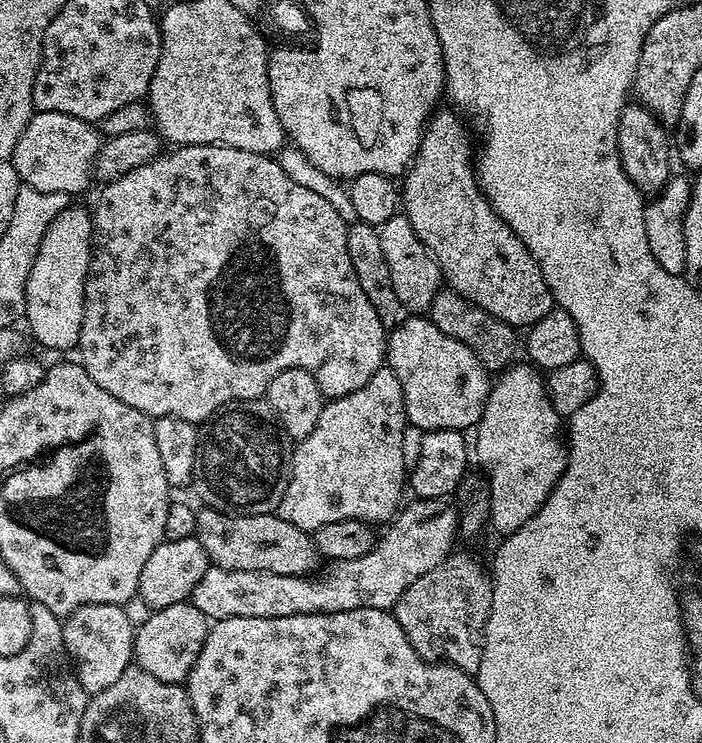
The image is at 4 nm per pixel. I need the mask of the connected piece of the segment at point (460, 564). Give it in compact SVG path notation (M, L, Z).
M453 554L445 558L430 574L422 574L407 588L394 605L394 615L398 626L410 638L410 646L424 660L452 664L455 668L469 674L475 674L482 662L484 649L484 627L492 605L492 577L472 556Z

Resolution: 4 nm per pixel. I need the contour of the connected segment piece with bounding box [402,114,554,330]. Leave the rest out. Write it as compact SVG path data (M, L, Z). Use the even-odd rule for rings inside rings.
M433 114L428 117L416 157L402 177L402 215L414 228L414 234L418 234L422 246L426 246L429 254L438 262L443 283L451 291L474 302L474 306L494 314L494 318L511 324L517 330L524 330L538 323L546 313L552 311L552 292L546 286L542 270L528 247L520 241L518 234L514 234L514 230L510 230L508 224L492 208L492 203L484 197L473 161L471 164L467 154L460 149L464 144L463 138L460 137L464 128L460 125L461 117L456 116ZM432 164L436 168L441 168L441 172L428 172ZM451 171L460 171L464 176L455 180Z

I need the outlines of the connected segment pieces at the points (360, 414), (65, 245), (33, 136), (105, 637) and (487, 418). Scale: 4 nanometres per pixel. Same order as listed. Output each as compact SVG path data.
M387 366L380 368L374 378L362 386L362 390L329 399L322 414L318 414L318 426L314 426L311 434L295 445L296 453L291 453L292 473L288 475L288 485L278 515L309 534L326 526L326 522L361 520L380 526L391 521L405 499L404 492L406 496L406 469L402 462L402 434L405 427L402 386Z
M75 206L64 208L58 218L50 222L26 282L26 325L42 347L64 352L79 345L84 321L84 291L91 260L92 212Z
M36 112L22 130L22 138L18 138L18 146L14 146L12 161L14 170L20 176L21 185L42 190L43 192L84 192L88 183L93 183L96 170L96 159L100 153L102 136L89 121L82 118L74 118L70 114L58 114L57 112Z
M87 604L74 610L63 621L64 648L85 692L95 694L114 686L133 663L134 627L127 611L118 604Z
M523 362L513 363L511 366L504 369L503 372L499 373L498 379L500 380L491 385L488 389L488 400L484 403L484 413L480 416L479 424L475 425L474 433L476 432L476 444L474 440L474 456L480 459L480 464L484 469L482 469L483 475L488 481L488 515L490 517L490 524L500 531L500 534L507 534L518 530L524 523L531 518L534 513L541 508L546 502L546 498L554 490L554 486L562 478L564 473L564 468L568 465L568 450L565 441L562 439L562 417L556 413L554 406L550 402L548 397L548 390L546 387L546 380L543 375L531 363Z

